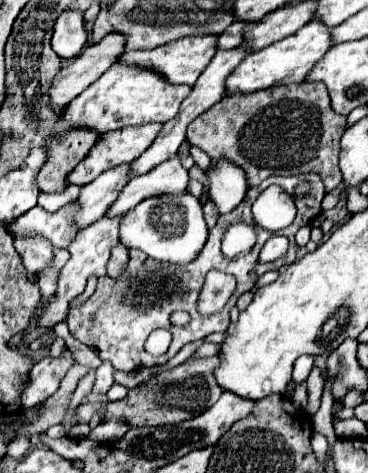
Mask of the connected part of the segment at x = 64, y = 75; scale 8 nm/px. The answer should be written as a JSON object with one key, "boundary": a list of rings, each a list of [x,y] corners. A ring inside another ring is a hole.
{"boundary":[[[111,32],[101,42],[87,46],[73,64],[69,62],[51,84],[51,104],[53,108],[67,106],[75,96],[79,96],[91,82],[95,82],[111,64],[117,62],[119,54],[125,52],[125,36]]]}

